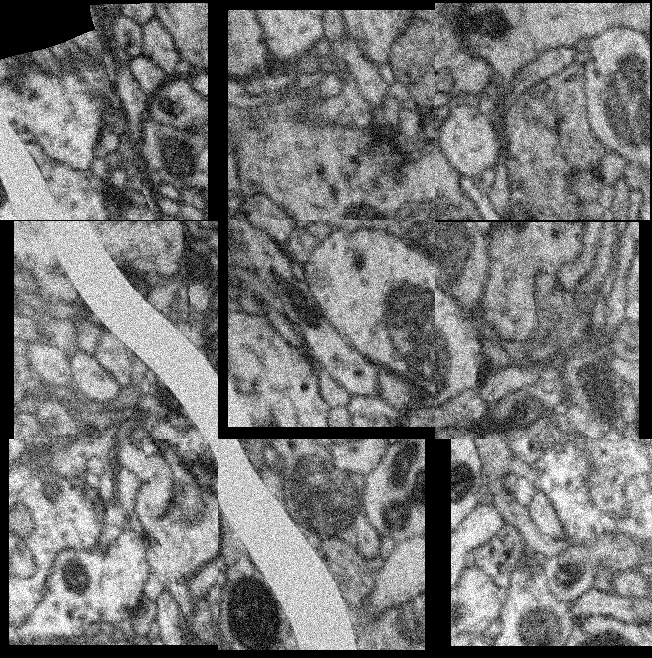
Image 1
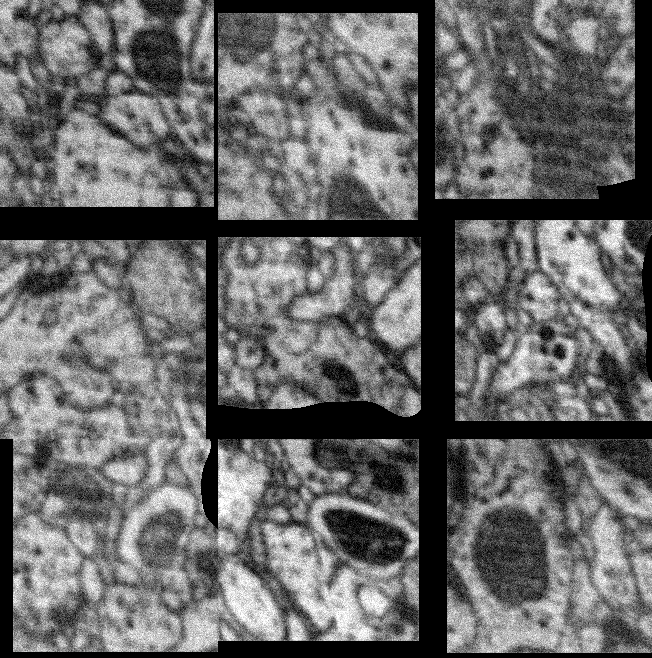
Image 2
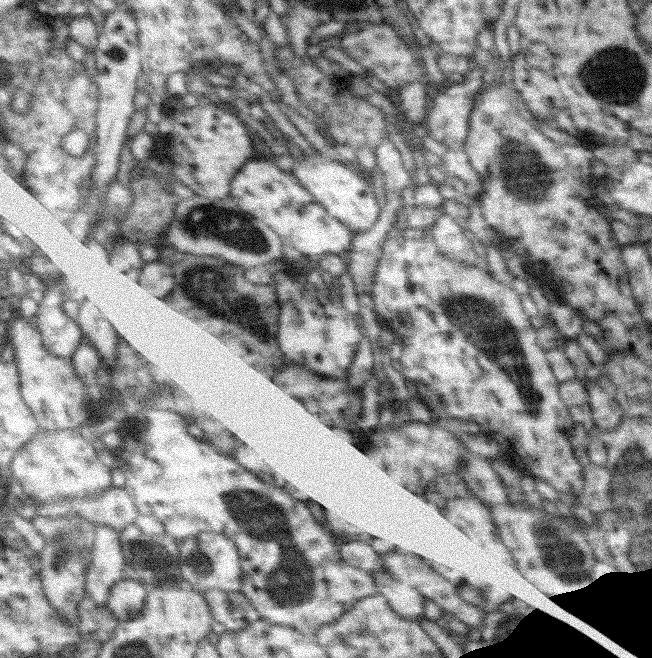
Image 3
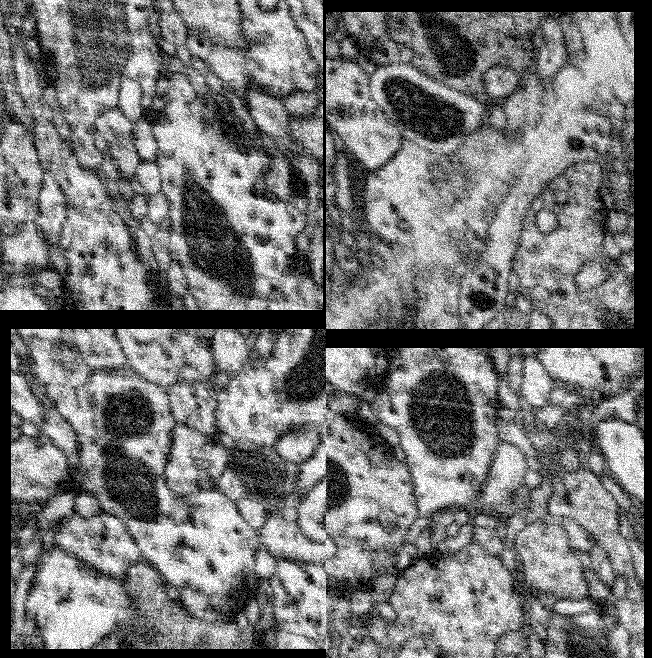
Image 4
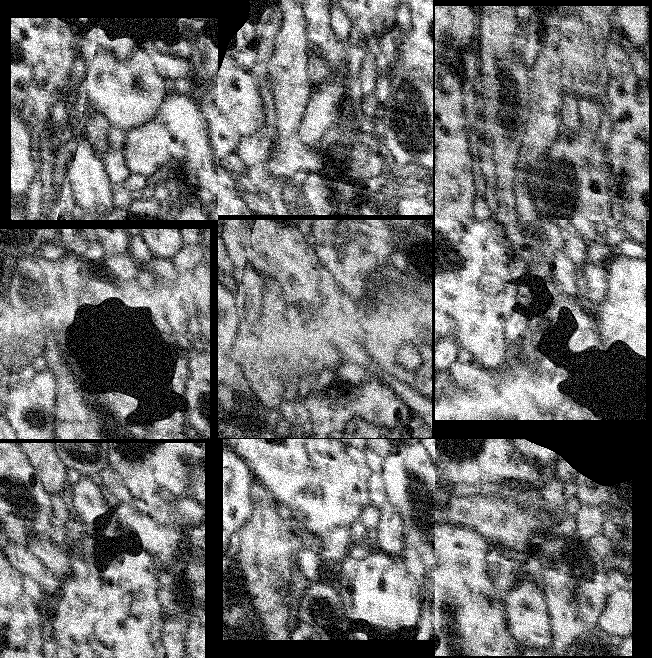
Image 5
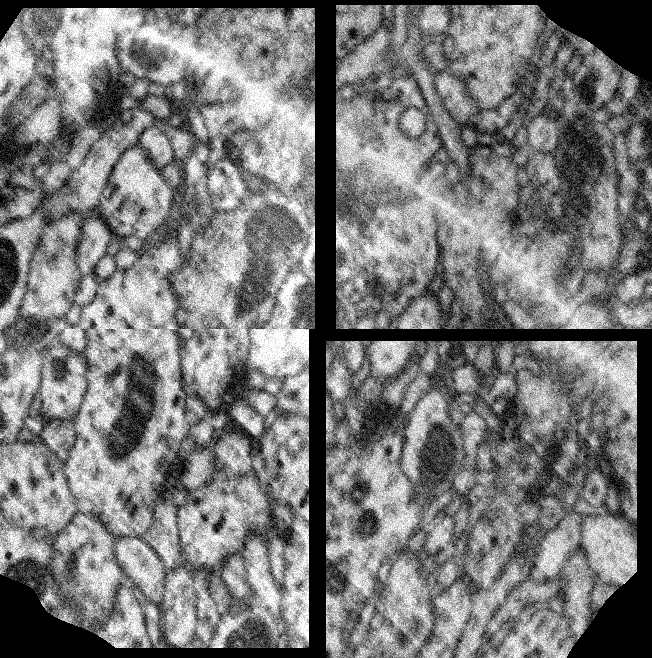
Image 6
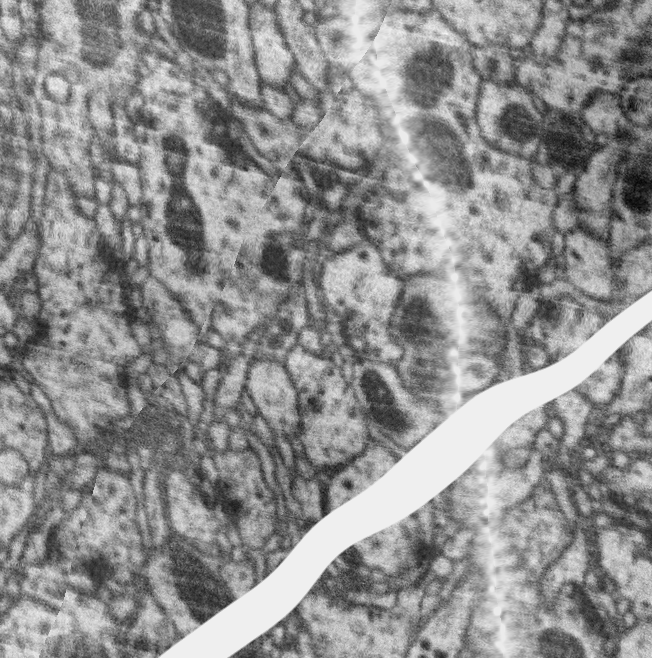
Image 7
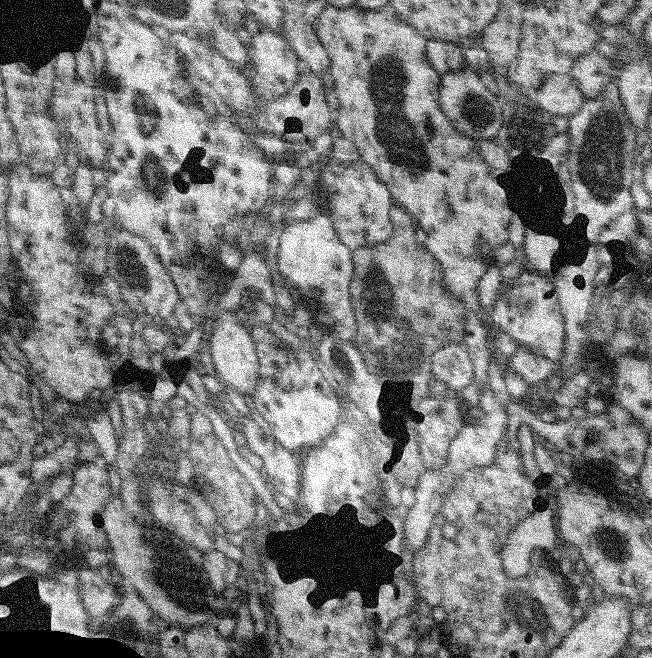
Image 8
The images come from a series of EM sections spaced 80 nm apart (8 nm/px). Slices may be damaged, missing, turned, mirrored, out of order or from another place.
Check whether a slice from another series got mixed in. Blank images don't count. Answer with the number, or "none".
1

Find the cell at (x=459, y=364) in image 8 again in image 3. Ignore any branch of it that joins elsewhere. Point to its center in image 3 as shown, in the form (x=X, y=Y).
(x=155, y=282)

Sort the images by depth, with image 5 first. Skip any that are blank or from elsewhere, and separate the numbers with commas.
5, 6, 8, 7, 3, 4, 2

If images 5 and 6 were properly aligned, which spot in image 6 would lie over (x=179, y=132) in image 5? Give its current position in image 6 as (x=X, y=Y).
(x=281, y=336)

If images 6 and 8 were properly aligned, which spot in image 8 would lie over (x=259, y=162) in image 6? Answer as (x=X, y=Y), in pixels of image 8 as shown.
(x=439, y=406)

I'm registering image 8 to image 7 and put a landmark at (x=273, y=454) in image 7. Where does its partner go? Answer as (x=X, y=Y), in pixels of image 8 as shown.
(x=242, y=432)

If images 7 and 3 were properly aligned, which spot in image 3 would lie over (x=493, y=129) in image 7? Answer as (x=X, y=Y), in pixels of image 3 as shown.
(x=219, y=550)

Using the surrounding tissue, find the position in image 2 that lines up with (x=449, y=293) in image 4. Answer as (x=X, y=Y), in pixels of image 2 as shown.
(x=585, y=72)

